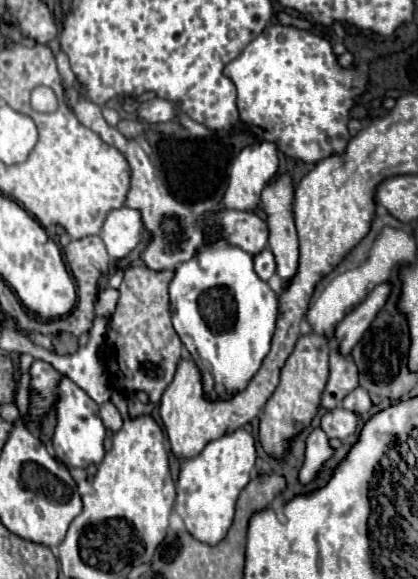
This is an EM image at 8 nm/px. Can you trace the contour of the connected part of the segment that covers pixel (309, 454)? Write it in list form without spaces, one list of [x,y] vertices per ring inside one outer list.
[[[315,428],[307,436],[307,452],[305,452],[305,462],[299,470],[299,482],[303,486],[311,484],[333,454],[335,454],[335,448],[329,444],[329,438],[325,436],[325,432],[321,428]]]

